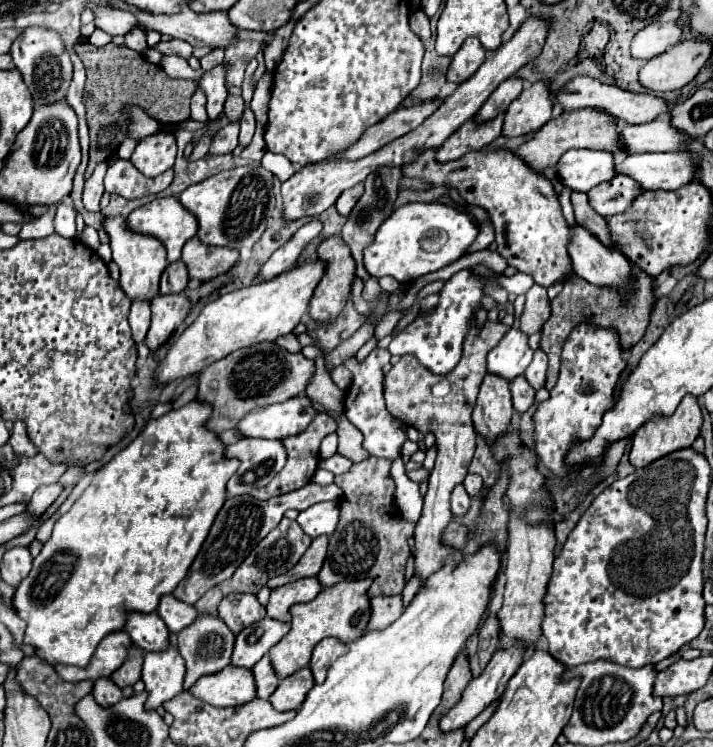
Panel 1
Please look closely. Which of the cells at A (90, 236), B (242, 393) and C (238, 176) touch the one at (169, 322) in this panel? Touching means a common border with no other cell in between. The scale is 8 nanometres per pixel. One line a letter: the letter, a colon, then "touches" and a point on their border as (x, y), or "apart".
A: apart
B: apart
C: apart

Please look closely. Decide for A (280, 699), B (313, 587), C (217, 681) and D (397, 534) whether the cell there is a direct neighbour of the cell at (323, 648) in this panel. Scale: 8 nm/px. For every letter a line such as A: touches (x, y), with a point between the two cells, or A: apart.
A: touches (312, 674)
B: apart
C: apart
D: apart

